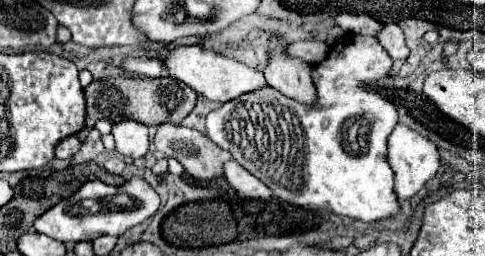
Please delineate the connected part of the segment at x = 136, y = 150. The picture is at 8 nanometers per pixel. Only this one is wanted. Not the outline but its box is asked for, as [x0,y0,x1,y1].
[111,119,149,159]

